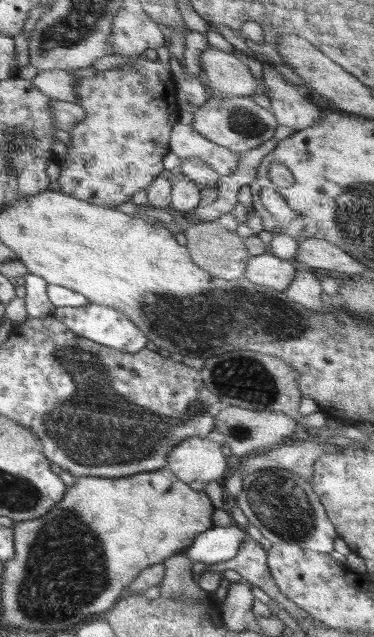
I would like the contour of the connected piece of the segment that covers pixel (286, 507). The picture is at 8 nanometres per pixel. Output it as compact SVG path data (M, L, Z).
M281 467L261 469L244 477L243 488L234 501L253 526L272 544L297 543L320 553L333 552L337 531L331 526L325 507L299 474Z

